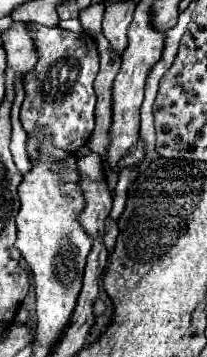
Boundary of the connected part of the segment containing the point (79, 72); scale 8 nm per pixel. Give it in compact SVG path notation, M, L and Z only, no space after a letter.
M32 24L30 34L36 42L40 60L32 72L24 78L26 98L20 110L20 122L28 134L26 150L30 160L36 160L40 142L50 138L60 148L68 148L68 152L76 152L84 146L94 128L94 108L96 108L96 92L92 88L94 78L100 70L100 56L96 50L96 42L86 32L68 32L62 28L46 28L42 24Z

